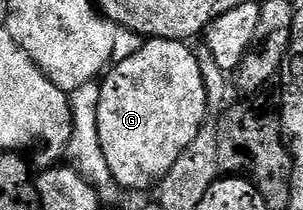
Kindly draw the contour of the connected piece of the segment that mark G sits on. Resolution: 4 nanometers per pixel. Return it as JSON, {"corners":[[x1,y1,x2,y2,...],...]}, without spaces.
{"corners":[[149,38,142,44,145,45,138,52,131,53,126,60,118,59,104,73,100,81,101,97,97,111,99,146,103,146,103,158,107,158,107,166,111,166,113,180,122,189,134,188,137,192,160,184,175,165,176,159,187,150,204,127,207,121,205,112,210,111,199,62,188,43]]}

